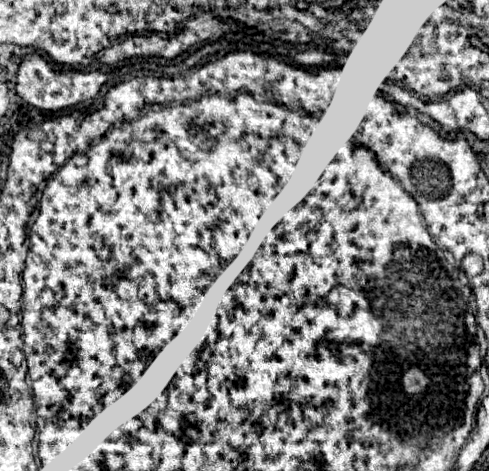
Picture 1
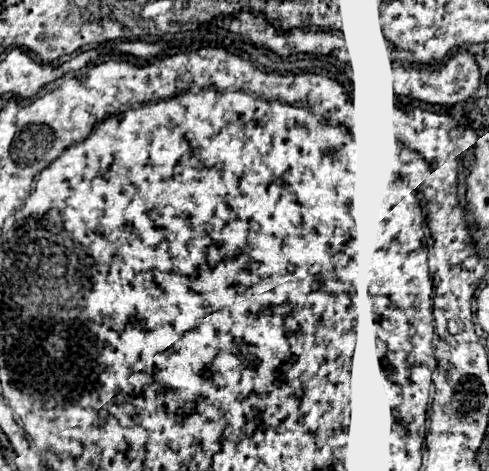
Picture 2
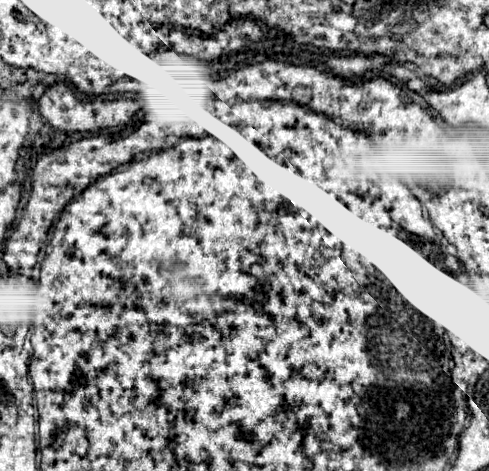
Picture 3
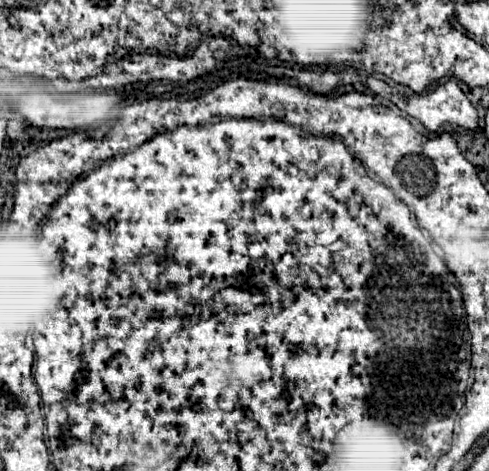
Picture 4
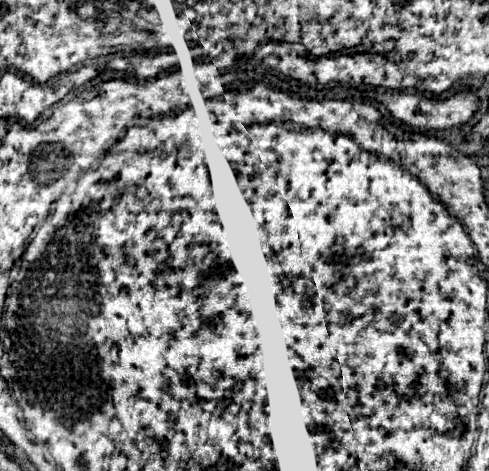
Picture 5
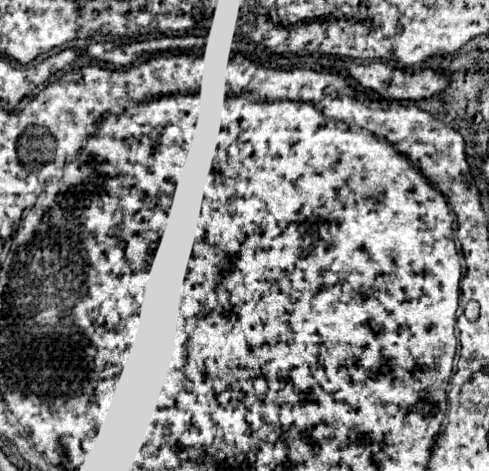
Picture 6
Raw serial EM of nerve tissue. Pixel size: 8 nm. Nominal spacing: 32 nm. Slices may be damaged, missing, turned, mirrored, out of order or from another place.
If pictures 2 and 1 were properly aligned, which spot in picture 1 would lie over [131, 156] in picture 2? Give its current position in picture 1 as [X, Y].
[336, 184]

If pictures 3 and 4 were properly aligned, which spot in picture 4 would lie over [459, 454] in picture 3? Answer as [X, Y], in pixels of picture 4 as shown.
[467, 412]

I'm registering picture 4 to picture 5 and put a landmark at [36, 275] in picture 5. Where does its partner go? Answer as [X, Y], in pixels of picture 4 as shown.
[431, 286]

